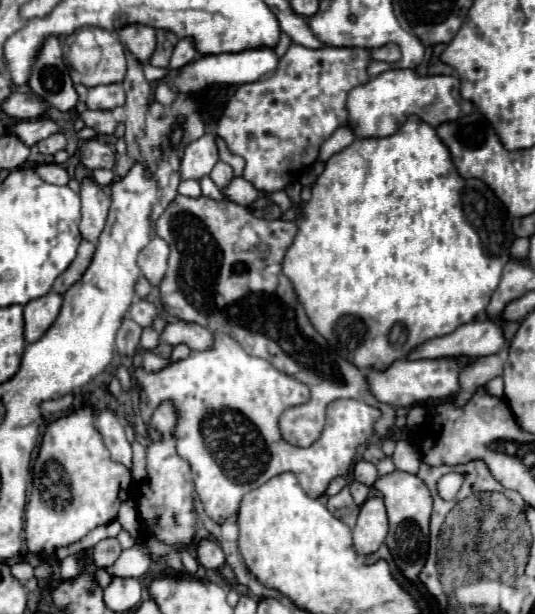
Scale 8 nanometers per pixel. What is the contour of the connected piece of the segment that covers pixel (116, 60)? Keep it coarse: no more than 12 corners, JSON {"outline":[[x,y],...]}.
{"outline":[[92,28],[102,60],[92,74],[72,72],[84,86],[120,84],[126,56],[114,32]]}

